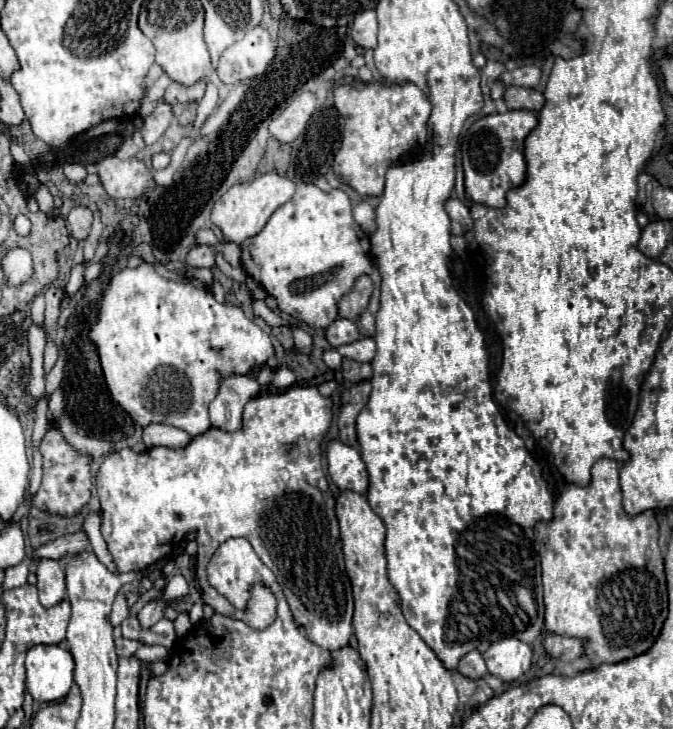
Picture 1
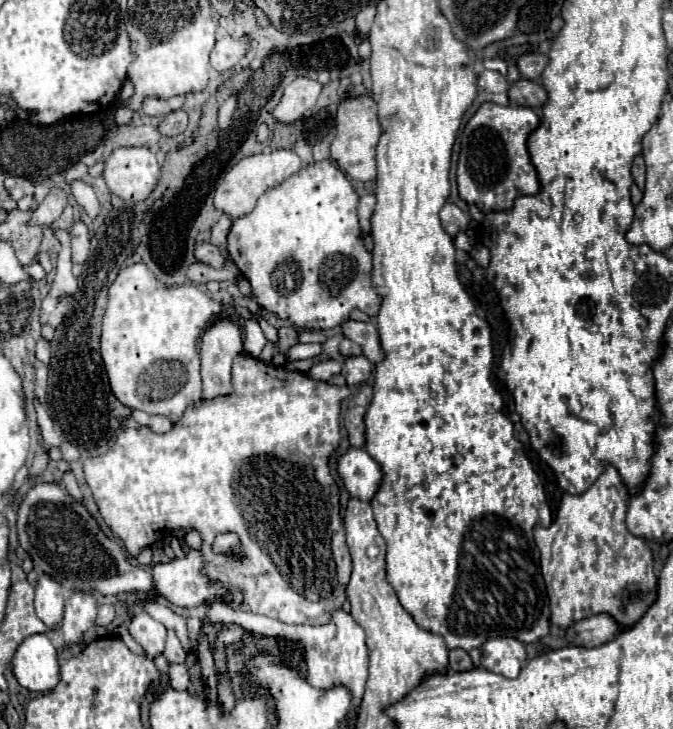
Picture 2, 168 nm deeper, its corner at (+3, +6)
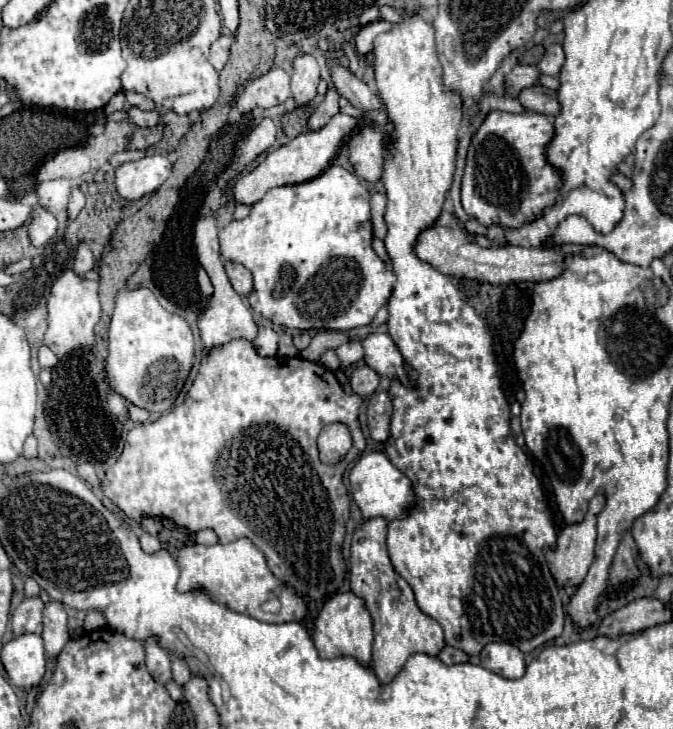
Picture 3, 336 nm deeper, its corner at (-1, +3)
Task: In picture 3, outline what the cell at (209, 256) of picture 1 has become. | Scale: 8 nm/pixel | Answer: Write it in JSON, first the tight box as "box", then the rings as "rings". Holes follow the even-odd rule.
{"box":[225,261,253,297],"rings":[[[225,261],[225,269],[227,269],[227,275],[229,275],[229,281],[231,281],[233,289],[241,297],[247,297],[253,291],[253,275],[251,275],[251,271],[247,267],[243,267],[239,263],[231,263],[231,261]]]}

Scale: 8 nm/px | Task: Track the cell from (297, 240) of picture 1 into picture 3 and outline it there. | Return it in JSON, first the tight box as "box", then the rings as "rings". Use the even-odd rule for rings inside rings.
{"box":[219,165,395,331],"rings":[[[331,165],[311,181],[269,189],[267,195],[251,207],[245,219],[231,221],[221,229],[219,241],[223,257],[245,265],[253,273],[255,289],[249,295],[253,311],[289,329],[349,331],[369,325],[377,309],[391,297],[395,285],[391,265],[383,263],[371,247],[373,223],[369,197],[369,191],[353,173],[339,165]]]}

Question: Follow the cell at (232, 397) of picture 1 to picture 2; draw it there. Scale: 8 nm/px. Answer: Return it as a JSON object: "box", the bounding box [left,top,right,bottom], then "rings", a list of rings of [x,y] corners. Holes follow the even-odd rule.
{"box":[201,318,241,400],"rings":[[[221,318],[205,330],[201,336],[203,400],[231,394],[231,366],[241,350],[241,328],[235,322]]]}

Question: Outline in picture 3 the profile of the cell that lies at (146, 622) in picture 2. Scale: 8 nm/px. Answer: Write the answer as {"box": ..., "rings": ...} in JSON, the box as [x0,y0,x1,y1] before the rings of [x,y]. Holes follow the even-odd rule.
{"box":[145,639,171,685],"rings":[[[155,639],[145,641],[145,651],[147,651],[147,669],[149,669],[149,673],[161,685],[167,685],[171,681],[171,657],[169,657],[169,653]]]}

